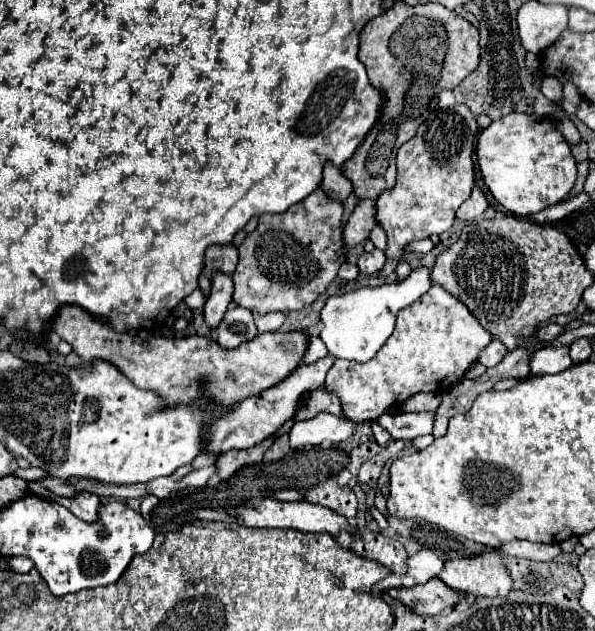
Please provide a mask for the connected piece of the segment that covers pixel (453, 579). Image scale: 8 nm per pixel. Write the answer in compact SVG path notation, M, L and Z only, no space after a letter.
M488 552L478 558L458 558L446 562L440 580L452 590L474 596L506 596L510 592L510 576L498 554Z

